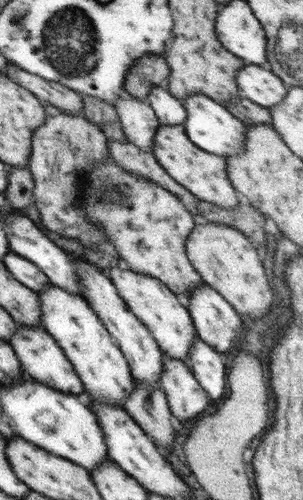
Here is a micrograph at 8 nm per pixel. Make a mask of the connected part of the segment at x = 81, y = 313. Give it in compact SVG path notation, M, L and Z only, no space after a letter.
M50 283L44 290L37 291L37 294L40 301L41 326L62 348L92 401L122 407L134 388L134 378L120 347L106 330L100 317L80 295L69 293L55 284Z

